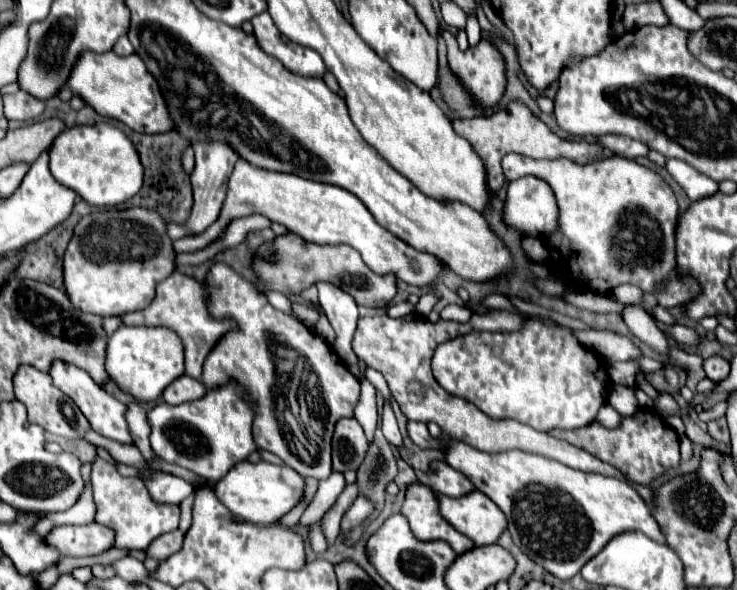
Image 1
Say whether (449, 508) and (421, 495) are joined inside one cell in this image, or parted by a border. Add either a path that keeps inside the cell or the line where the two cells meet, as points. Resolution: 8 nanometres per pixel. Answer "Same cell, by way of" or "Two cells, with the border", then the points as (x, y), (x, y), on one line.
Two cells, with the border (434, 491), (439, 515), (461, 535), (467, 536), (472, 540), (475, 546)

